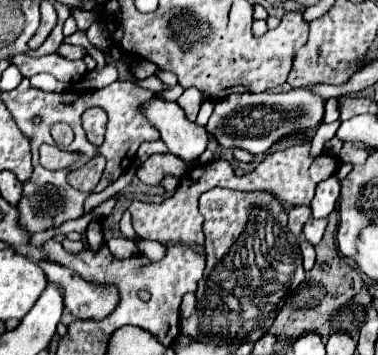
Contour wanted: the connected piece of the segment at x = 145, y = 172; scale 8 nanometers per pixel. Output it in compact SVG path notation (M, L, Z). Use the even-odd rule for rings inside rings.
M167 153L167 155L151 155L137 169L137 177L147 185L159 185L167 173L181 177L185 173L185 163L179 157Z

